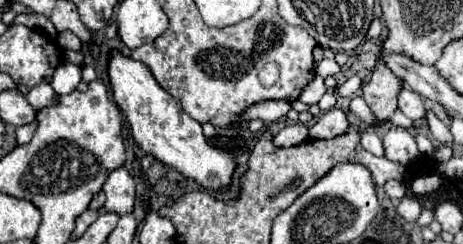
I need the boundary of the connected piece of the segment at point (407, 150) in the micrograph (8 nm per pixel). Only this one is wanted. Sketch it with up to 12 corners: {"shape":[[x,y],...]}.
{"shape":[[392,127],[384,135],[384,151],[390,161],[402,165],[418,159],[414,135]]}

